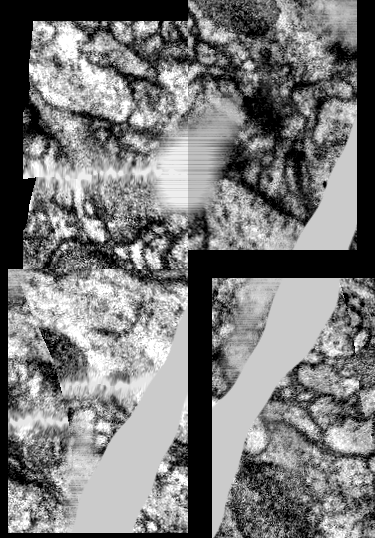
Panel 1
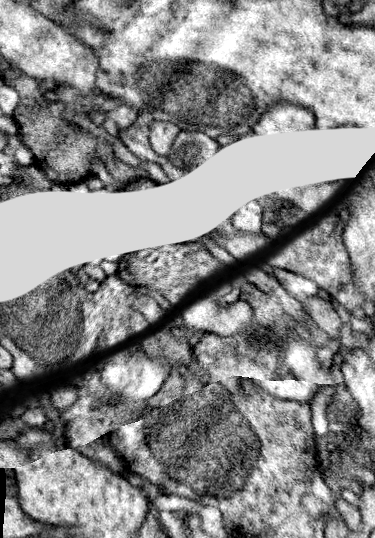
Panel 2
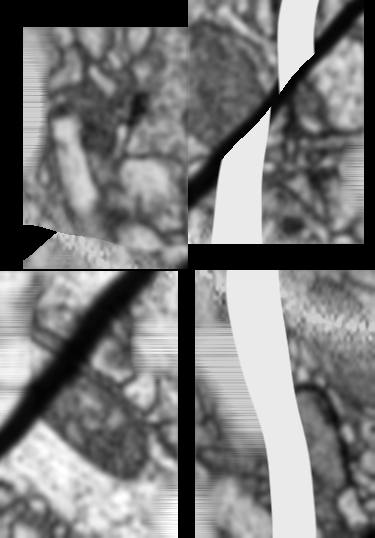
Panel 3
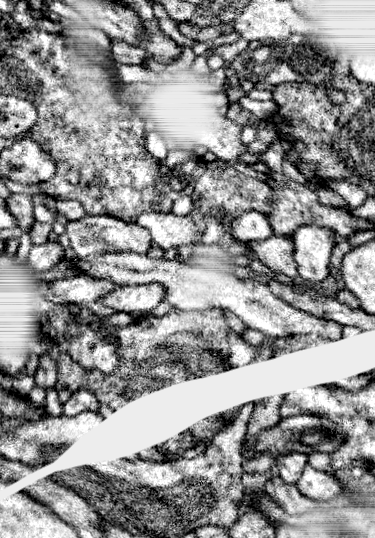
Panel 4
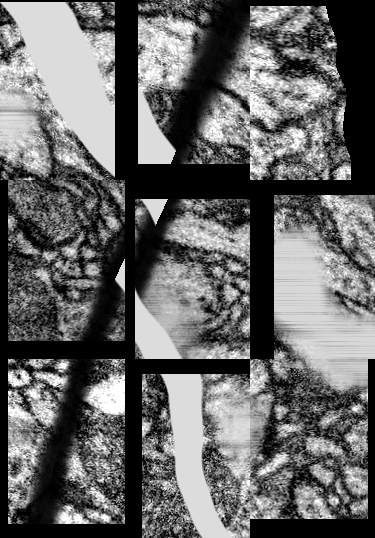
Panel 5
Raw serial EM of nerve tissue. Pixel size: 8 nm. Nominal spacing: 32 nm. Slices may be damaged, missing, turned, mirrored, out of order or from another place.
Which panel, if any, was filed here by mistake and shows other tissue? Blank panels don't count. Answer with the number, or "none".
4

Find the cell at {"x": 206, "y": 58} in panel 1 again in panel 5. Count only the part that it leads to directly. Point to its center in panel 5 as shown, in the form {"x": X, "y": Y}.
{"x": 16, "y": 379}

